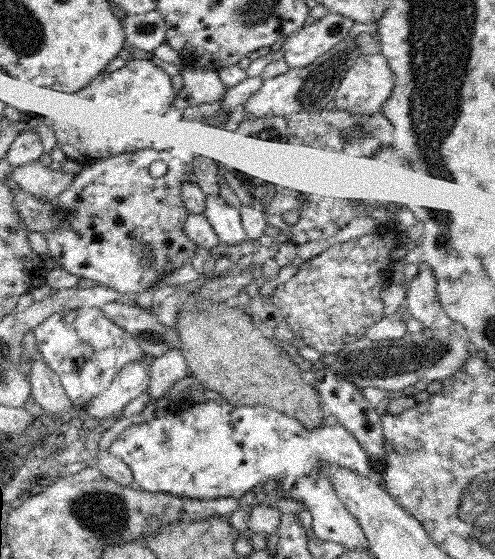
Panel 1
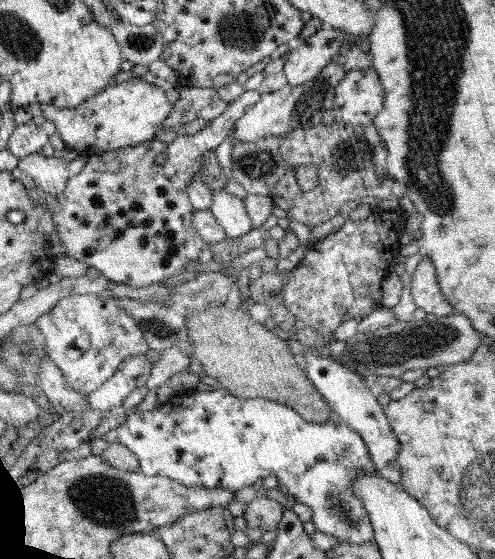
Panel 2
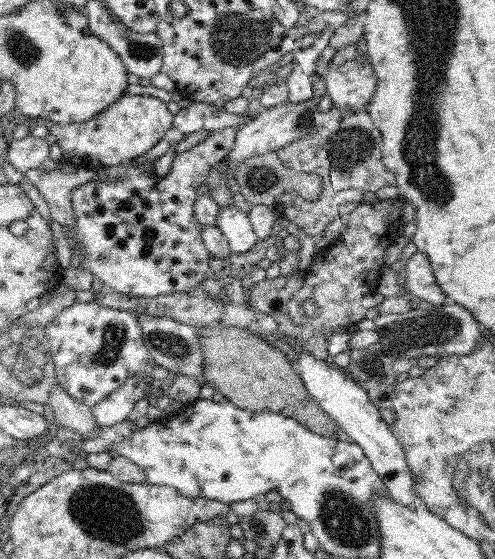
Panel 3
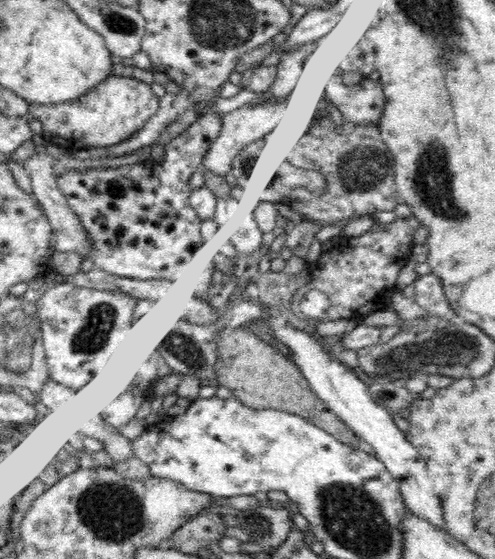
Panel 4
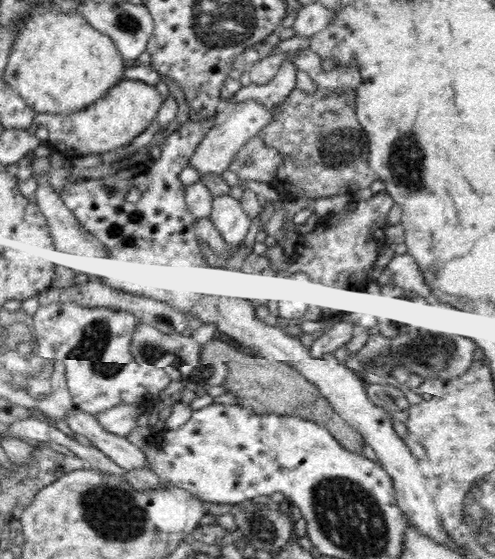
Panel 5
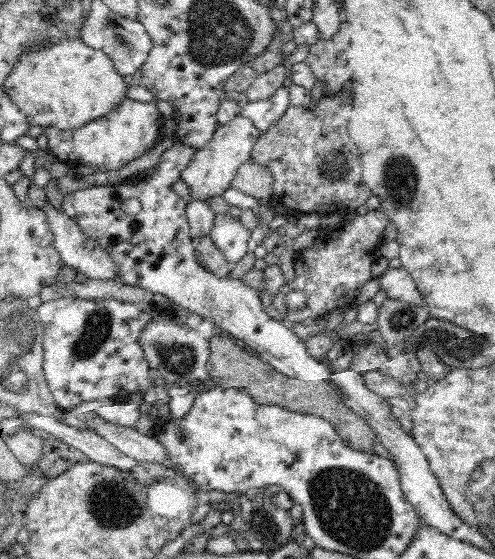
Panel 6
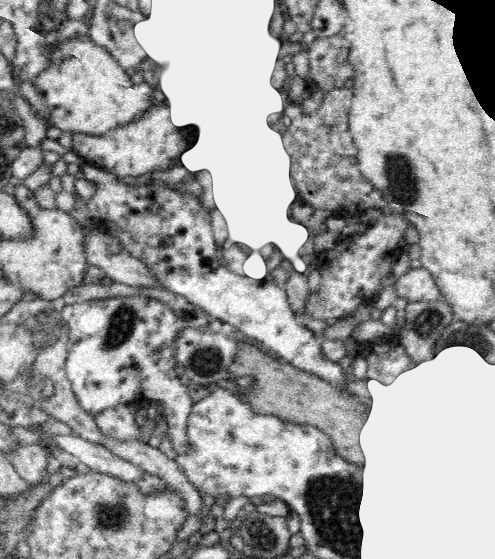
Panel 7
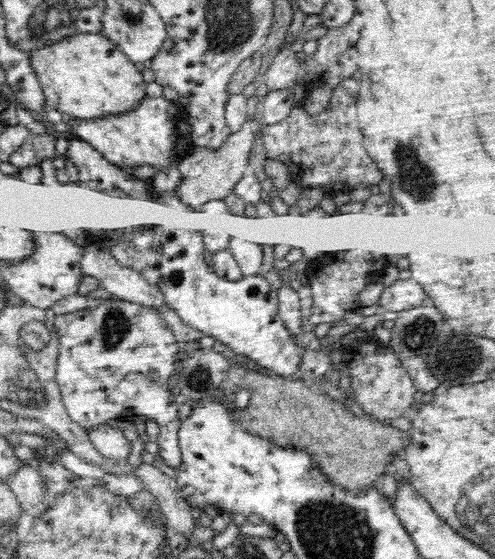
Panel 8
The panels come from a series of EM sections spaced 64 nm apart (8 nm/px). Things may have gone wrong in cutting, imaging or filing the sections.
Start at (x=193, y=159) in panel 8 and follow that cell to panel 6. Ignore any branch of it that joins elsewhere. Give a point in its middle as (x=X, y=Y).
(x=212, y=170)

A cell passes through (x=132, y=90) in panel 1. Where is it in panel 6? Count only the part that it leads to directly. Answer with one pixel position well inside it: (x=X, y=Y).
(x=131, y=130)

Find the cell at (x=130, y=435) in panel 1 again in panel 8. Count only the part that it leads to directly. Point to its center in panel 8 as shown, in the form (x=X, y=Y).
(x=351, y=541)

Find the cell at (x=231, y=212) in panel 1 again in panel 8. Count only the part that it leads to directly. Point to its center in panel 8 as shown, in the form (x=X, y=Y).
(x=247, y=251)

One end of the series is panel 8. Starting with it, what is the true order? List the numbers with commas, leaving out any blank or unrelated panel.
8, 7, 6, 5, 4, 3, 2, 1

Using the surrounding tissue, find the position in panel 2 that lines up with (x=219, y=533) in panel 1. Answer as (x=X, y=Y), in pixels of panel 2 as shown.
(x=222, y=520)

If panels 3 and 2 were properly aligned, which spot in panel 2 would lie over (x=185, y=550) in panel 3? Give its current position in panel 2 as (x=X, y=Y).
(x=182, y=540)

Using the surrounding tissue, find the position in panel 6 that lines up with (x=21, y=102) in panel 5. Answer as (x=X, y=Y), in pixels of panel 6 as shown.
(x=19, y=114)

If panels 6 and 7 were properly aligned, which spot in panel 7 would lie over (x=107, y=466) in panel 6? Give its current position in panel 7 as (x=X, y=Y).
(x=104, y=473)

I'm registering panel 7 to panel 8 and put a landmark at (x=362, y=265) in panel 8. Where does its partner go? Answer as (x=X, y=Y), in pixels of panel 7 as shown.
(x=372, y=255)

